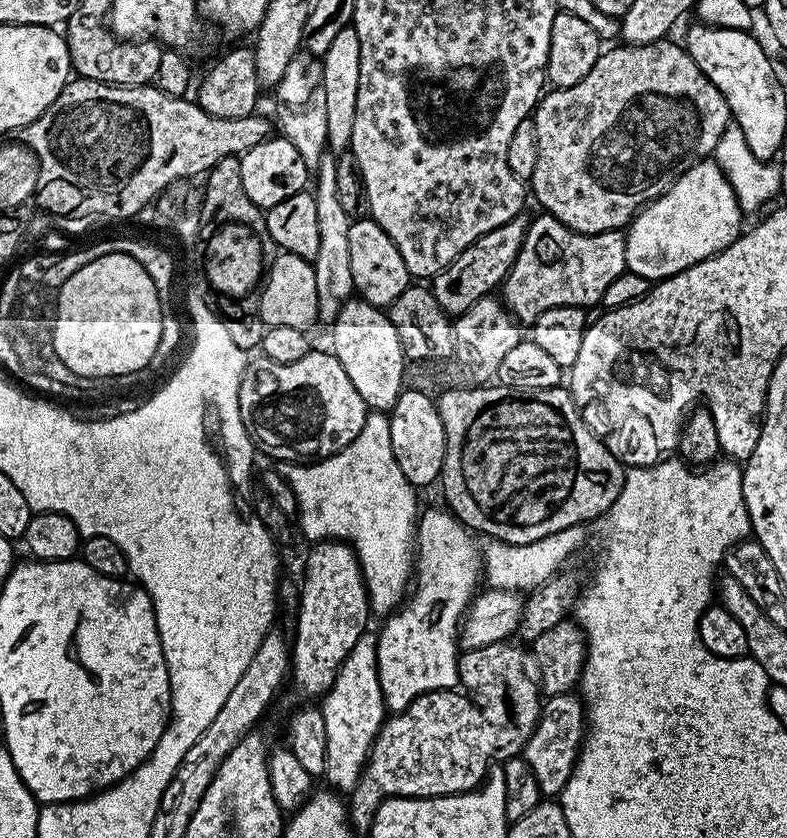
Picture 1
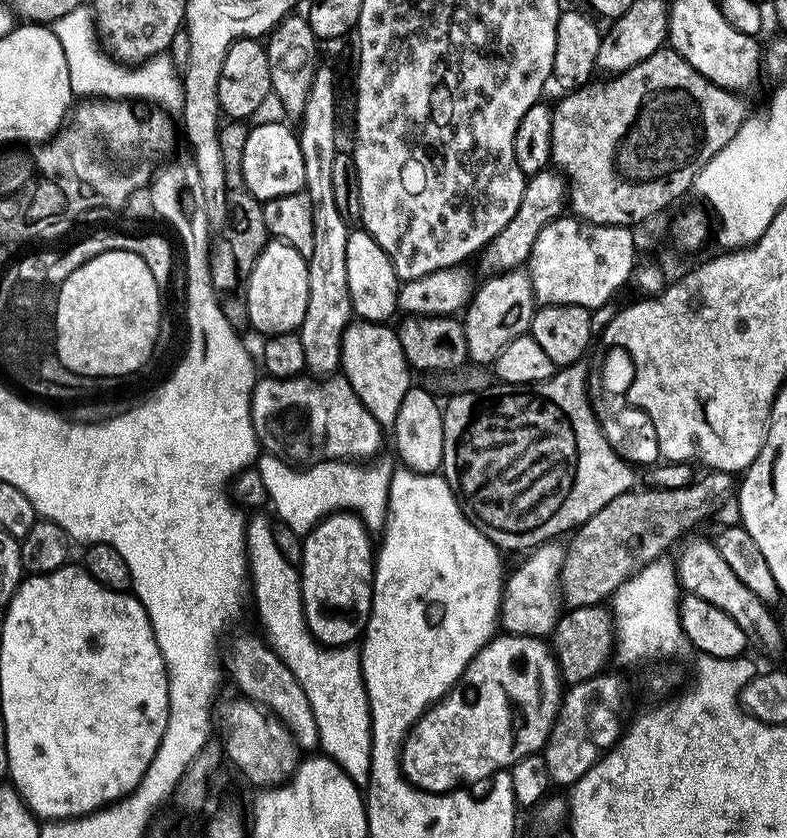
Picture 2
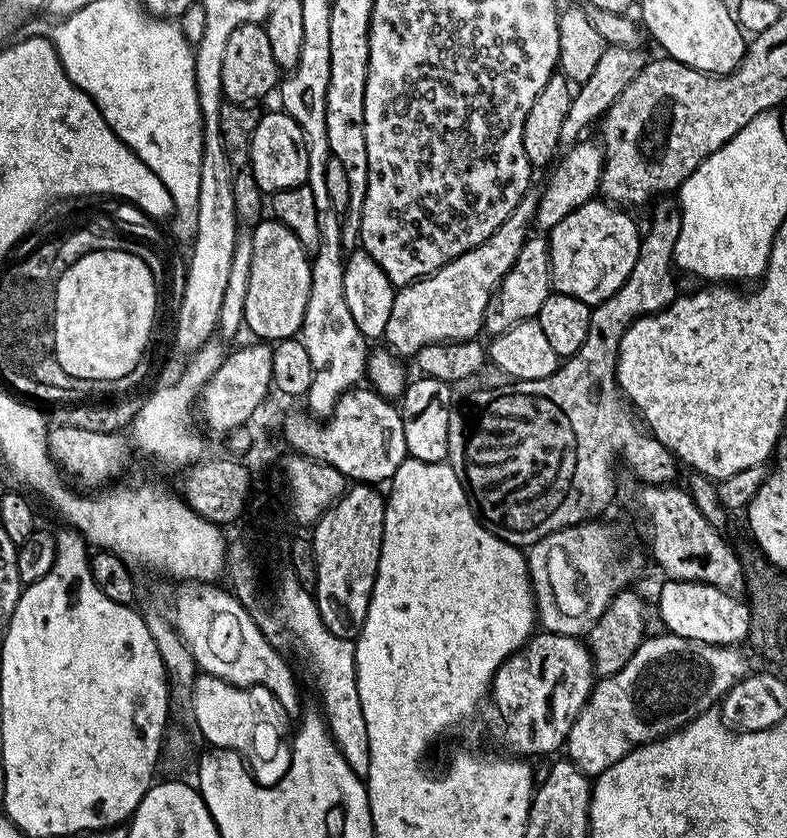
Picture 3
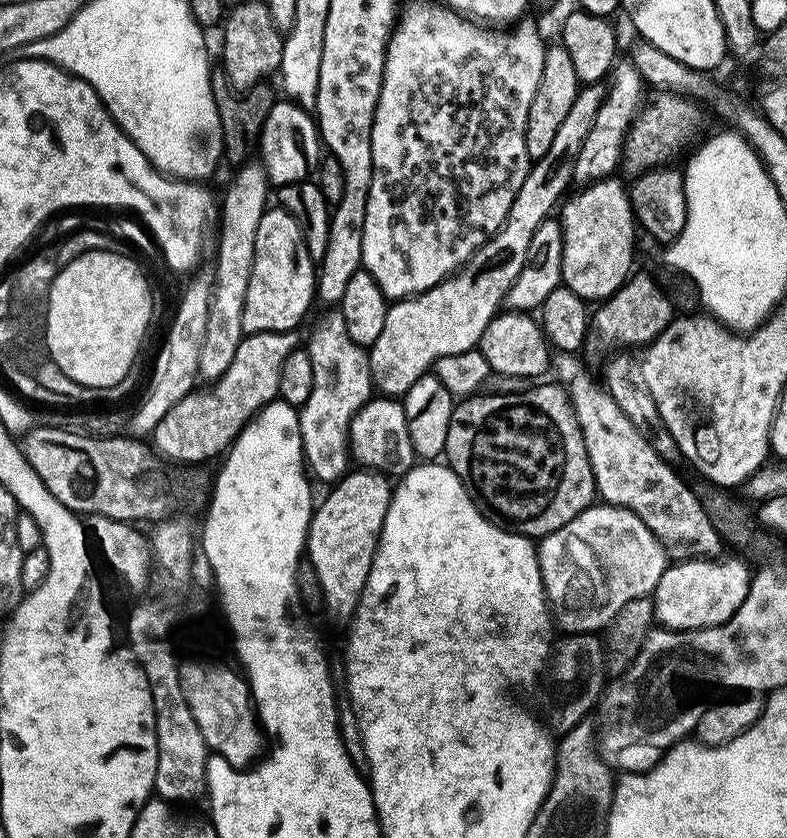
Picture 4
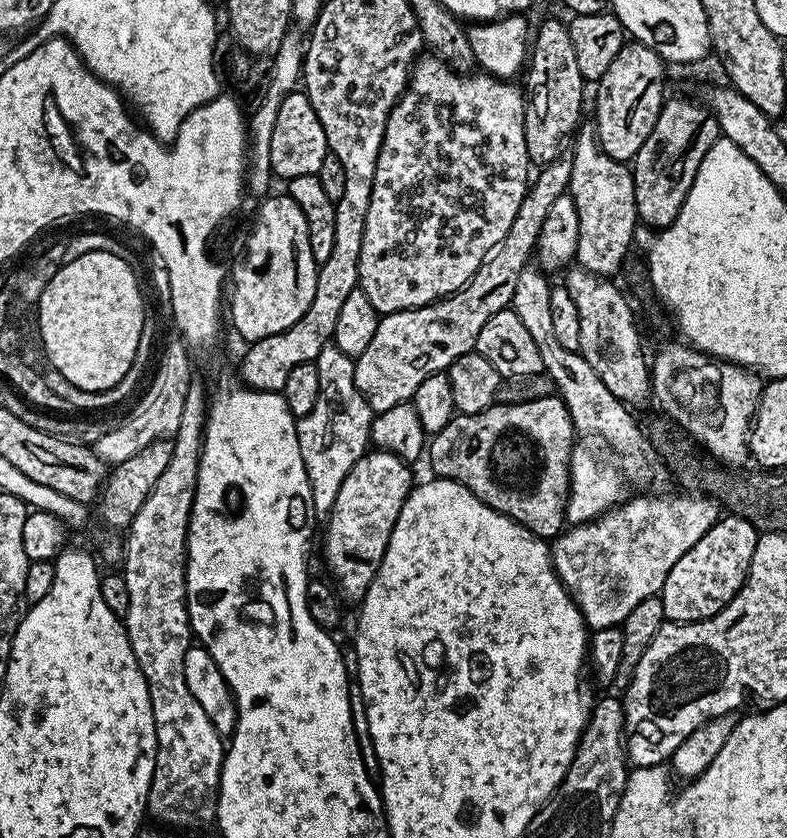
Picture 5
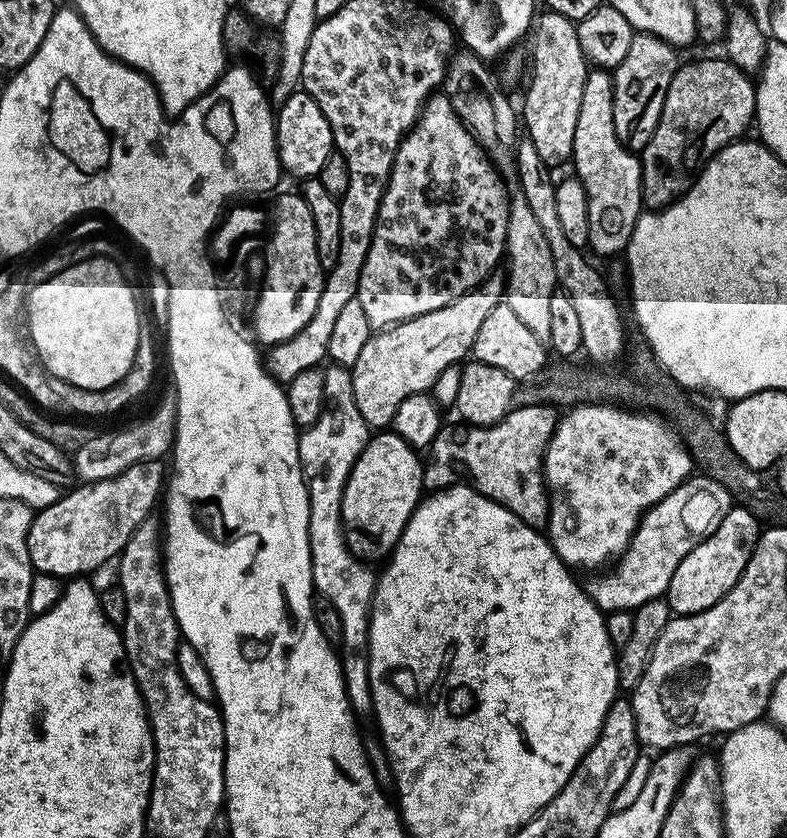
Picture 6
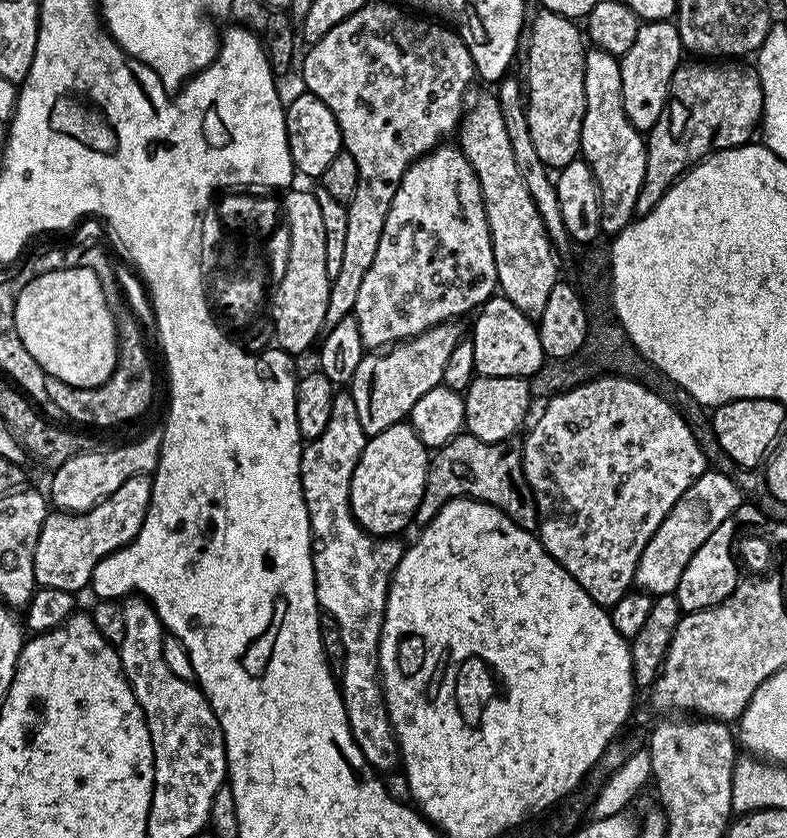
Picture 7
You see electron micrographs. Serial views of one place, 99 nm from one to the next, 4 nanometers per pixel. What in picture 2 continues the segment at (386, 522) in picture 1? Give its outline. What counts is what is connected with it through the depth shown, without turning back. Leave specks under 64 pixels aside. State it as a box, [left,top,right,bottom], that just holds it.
[262,458,394,538]

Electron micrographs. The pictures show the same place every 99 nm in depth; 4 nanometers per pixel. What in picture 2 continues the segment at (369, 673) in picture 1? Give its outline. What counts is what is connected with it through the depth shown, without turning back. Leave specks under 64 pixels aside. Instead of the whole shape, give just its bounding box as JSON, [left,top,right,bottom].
[247,514,372,787]

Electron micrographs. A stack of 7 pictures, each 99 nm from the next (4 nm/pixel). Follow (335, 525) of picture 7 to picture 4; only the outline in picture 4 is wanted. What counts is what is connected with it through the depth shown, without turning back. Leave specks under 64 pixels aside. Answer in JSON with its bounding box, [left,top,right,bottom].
[298,311,374,482]

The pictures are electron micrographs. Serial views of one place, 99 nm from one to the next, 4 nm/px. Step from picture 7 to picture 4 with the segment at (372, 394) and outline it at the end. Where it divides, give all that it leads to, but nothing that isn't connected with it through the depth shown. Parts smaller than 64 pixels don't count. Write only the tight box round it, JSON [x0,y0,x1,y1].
[368,83,605,398]

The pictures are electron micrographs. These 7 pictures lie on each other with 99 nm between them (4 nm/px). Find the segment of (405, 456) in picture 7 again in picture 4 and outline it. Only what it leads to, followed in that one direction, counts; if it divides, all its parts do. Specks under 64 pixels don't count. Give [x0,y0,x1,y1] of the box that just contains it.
[307,470,393,621]

